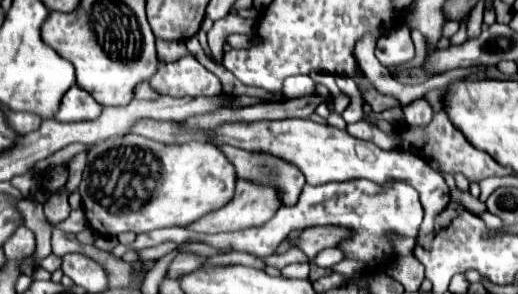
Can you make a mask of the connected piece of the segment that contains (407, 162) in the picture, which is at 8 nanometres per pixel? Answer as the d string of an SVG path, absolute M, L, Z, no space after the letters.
M144 119L144 121L136 121L136 125L132 125L130 133L160 141L164 145L182 145L188 141L204 143L204 137L208 137L208 133L216 133L220 137L220 141L228 141L228 145L236 145L238 149L248 149L250 153L256 153L256 149L260 149L260 153L276 153L276 157L280 157L282 161L296 165L304 173L308 185L324 185L324 183L332 183L332 181L350 181L350 179L368 179L378 185L382 185L386 181L410 183L420 193L420 201L424 207L424 219L426 219L424 221L426 231L418 231L418 235L432 231L436 213L440 213L440 209L444 209L444 205L448 205L448 199L450 199L450 189L448 189L444 177L440 173L436 173L434 169L430 169L422 157L412 157L412 153L400 153L400 149L384 151L384 149L376 147L374 143L360 141L360 139L348 135L346 131L340 131L332 125L314 123L310 119L244 121L244 125L222 125L220 129L200 129L200 133L192 133L192 137L188 137L188 133L186 135L176 133L176 129L172 129L172 121Z

